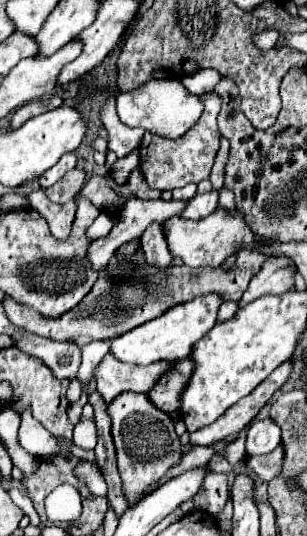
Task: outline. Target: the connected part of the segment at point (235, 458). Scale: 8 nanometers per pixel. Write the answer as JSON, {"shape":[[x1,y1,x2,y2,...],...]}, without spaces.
{"shape":[[238,434,234,440,226,442,224,450,222,450,222,458,226,458,232,466,234,464,242,464,246,458,246,450,244,450,244,434]]}

